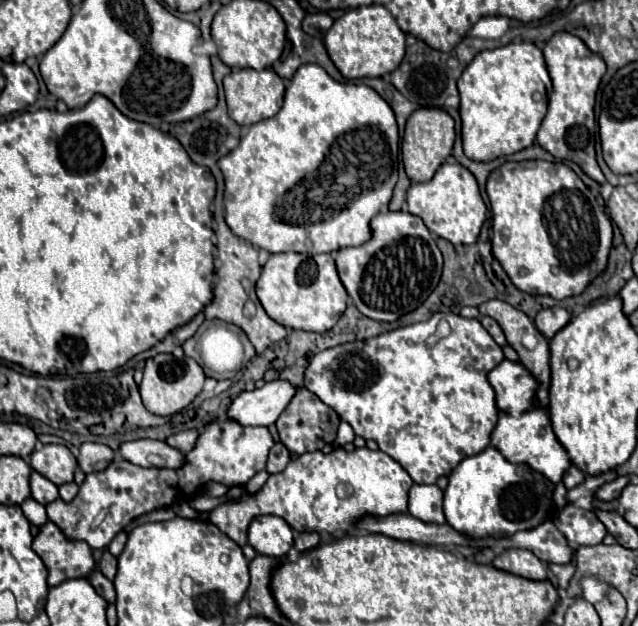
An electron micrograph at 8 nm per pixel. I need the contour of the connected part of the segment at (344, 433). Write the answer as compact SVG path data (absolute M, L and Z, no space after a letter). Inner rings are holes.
M342 421L340 423L340 427L338 427L338 437L336 437L336 443L334 445L346 445L346 443L350 443L350 441L354 441L354 431L352 431L352 427L346 423L346 421Z

